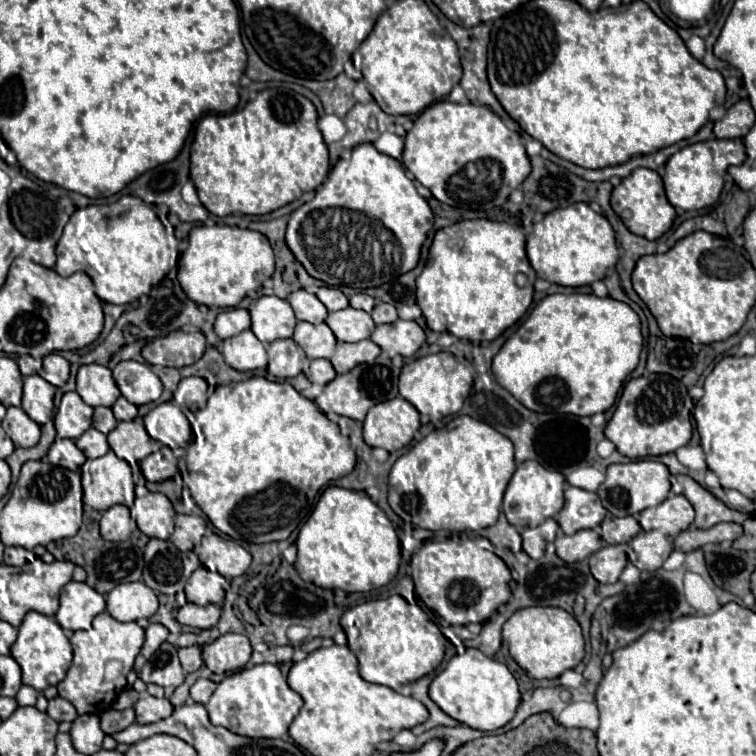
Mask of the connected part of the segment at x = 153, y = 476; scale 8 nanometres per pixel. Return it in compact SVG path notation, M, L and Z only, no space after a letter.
M163 446L141 462L141 470L147 482L163 482L177 474L177 458L173 456L171 448Z

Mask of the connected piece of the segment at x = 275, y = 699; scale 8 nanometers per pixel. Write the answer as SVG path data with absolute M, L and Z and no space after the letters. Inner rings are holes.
M259 664L239 670L219 682L205 708L215 726L223 726L235 734L249 738L281 738L287 734L287 728L299 714L301 706L303 698L289 688L279 666Z

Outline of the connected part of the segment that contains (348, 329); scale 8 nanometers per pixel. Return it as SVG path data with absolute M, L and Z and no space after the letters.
M351 306L345 310L329 312L325 324L333 330L339 342L359 342L369 338L375 330L375 322L371 314L363 310L355 310Z

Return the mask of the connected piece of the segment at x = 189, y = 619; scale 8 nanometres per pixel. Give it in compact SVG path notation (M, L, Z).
M185 604L177 612L177 622L191 626L191 628L213 628L217 626L221 618L221 608L217 604L207 604L207 606L197 606L197 604Z

